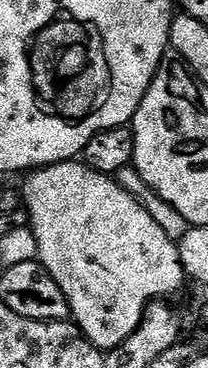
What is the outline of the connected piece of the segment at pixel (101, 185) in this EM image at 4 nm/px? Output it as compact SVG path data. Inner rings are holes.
M74 160L60 162L54 166L43 166L39 170L32 171L26 178L29 179L26 180L25 186L23 185L23 209L29 213L29 229L35 236L39 261L43 264L43 268L47 268L47 272L51 272L55 284L59 284L59 288L63 288L63 296L67 296L72 321L76 322L85 339L102 352L113 351L119 344L123 344L123 340L127 340L127 336L131 336L131 332L135 332L135 328L139 328L139 324L143 320L143 312L149 307L150 302L168 299L170 297L168 294L175 293L187 281L187 275L184 267L181 266L177 251L178 243L169 238L167 232L163 232L163 228L159 228L159 224L155 224L151 212L147 212L147 208L143 208L143 204L139 204L139 200L135 200L135 196L131 196L131 192L124 190L117 183L116 177L95 172L90 166L86 166L84 161Z

